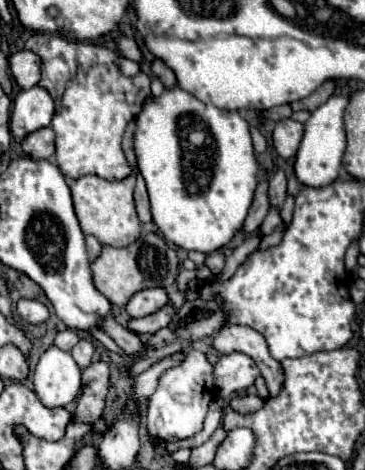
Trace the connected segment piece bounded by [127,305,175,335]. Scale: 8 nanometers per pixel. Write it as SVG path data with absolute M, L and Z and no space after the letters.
M165 305L163 309L159 309L157 313L151 313L147 317L139 317L139 319L129 319L127 321L127 329L131 329L133 333L155 333L163 327L169 325L169 321L173 319L175 309L171 305Z

